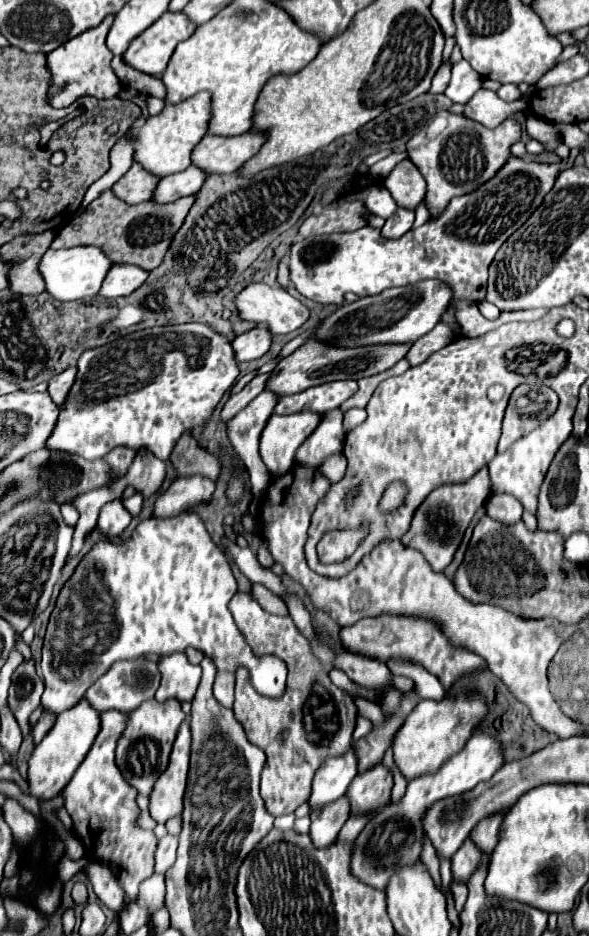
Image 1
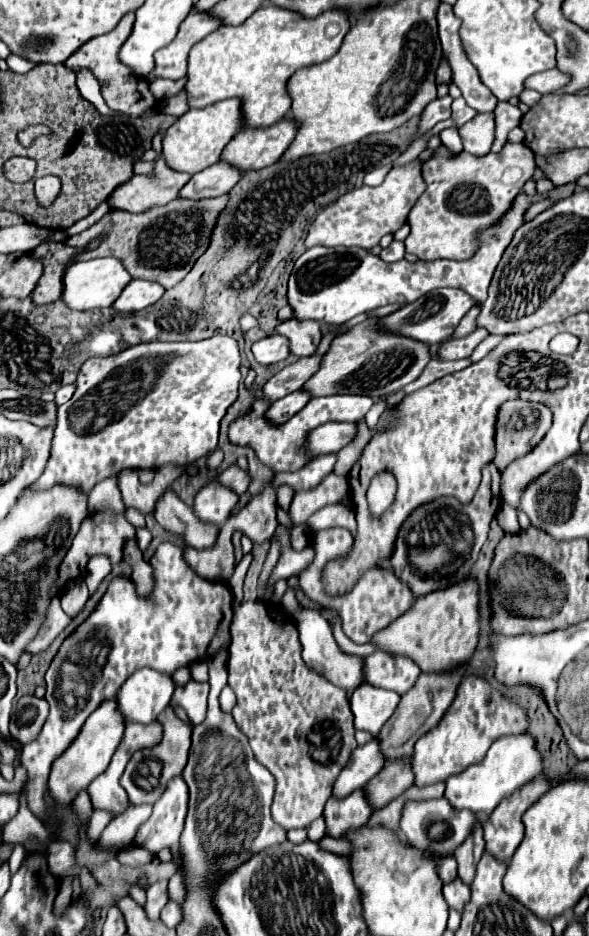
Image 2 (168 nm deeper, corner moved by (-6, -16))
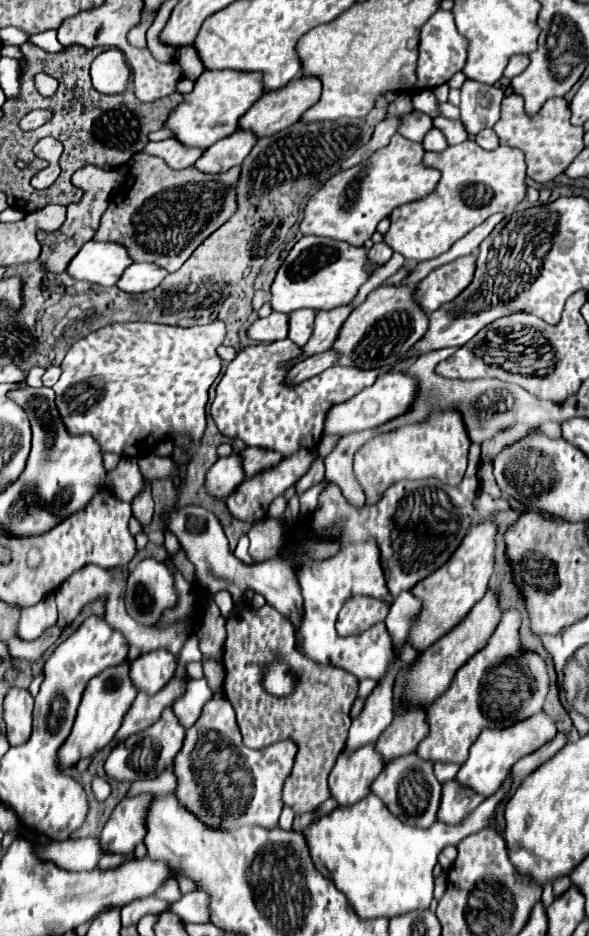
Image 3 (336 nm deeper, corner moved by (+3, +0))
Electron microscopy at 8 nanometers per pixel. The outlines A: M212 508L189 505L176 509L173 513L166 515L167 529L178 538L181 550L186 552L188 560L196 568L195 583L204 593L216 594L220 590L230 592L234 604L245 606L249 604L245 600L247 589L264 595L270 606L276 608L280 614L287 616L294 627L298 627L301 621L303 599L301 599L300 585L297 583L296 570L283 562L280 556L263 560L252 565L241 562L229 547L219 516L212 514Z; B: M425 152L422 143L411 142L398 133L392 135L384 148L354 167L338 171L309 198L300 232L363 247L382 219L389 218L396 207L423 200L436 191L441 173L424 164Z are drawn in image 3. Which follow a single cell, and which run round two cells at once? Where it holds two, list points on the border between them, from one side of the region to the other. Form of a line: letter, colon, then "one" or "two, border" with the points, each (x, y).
A: one
B: one

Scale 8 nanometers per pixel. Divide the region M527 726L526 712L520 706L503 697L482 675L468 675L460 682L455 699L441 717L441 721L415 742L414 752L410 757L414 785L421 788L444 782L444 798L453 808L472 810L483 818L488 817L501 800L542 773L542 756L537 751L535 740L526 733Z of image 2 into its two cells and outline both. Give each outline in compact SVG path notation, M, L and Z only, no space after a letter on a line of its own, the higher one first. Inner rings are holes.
M468 675L460 682L455 699L441 721L415 742L410 757L414 785L421 788L438 782L445 783L452 774L458 774L471 764L482 762L495 740L526 733L527 726L526 712L520 706L503 697L482 675Z
M529 733L503 736L489 747L482 762L471 764L445 782L444 798L457 810L472 810L483 818L491 815L501 800L525 786L542 773L542 756Z

